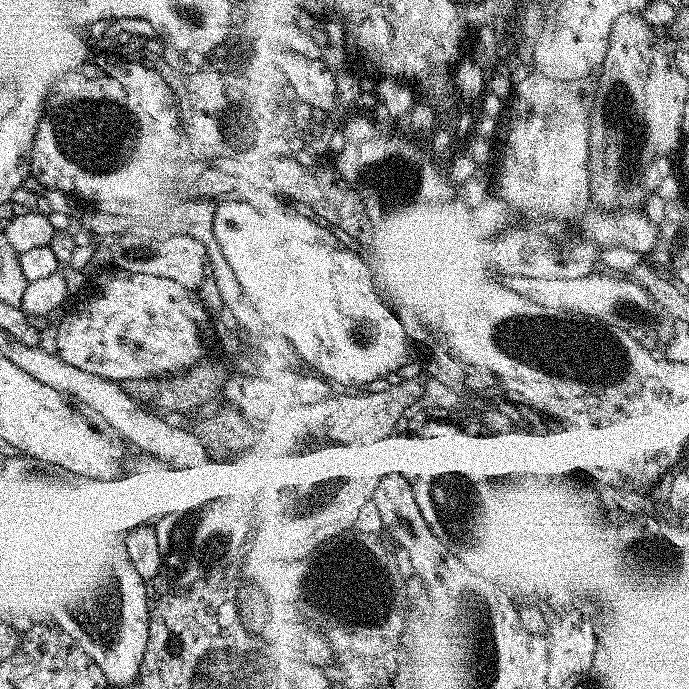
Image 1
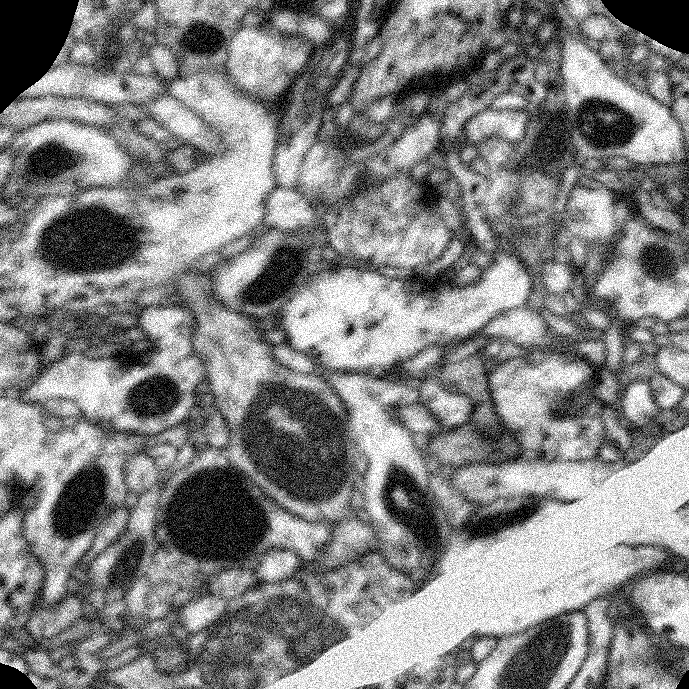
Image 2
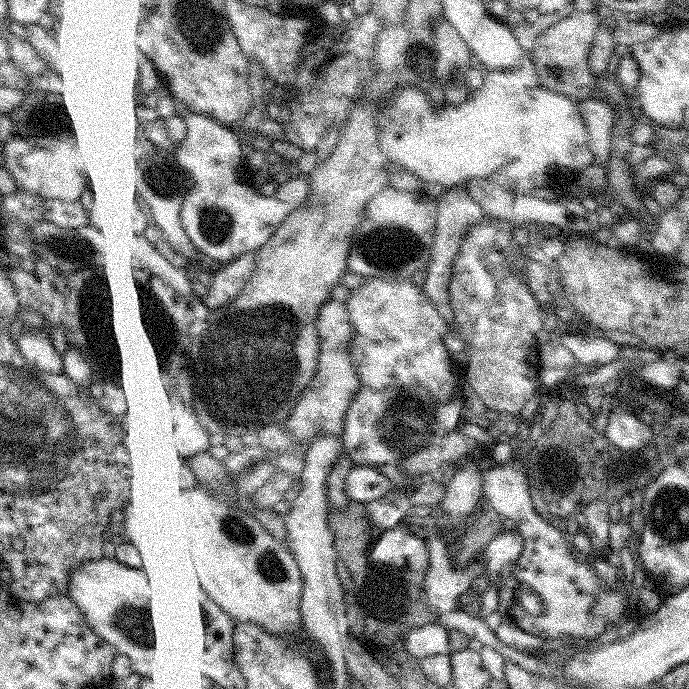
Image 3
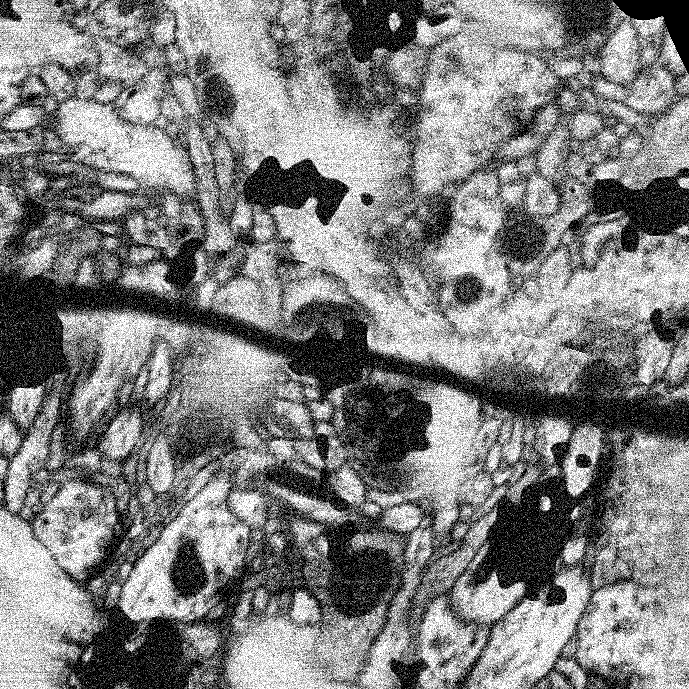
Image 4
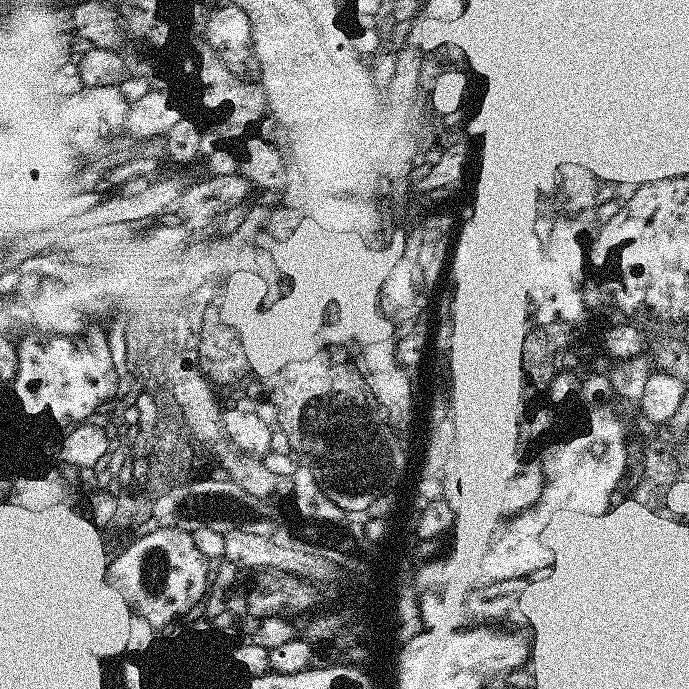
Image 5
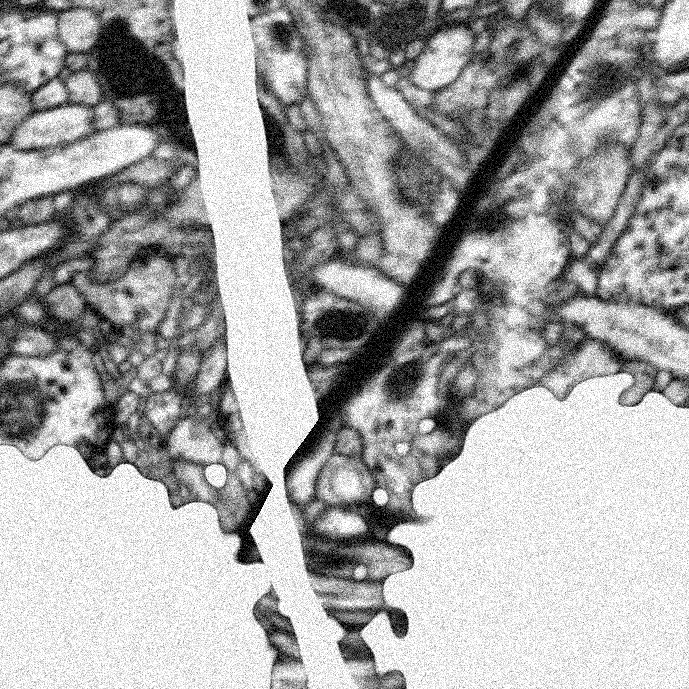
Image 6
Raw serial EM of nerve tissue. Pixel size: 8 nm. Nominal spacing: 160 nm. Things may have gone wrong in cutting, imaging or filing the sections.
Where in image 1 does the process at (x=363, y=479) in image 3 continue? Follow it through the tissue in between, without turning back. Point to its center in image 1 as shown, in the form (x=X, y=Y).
(x=256, y=400)

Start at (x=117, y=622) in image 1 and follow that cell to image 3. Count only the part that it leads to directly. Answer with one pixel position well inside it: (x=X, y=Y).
(x=116, y=602)

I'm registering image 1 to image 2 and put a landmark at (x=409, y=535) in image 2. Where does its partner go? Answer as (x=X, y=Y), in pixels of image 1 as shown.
(x=206, y=533)

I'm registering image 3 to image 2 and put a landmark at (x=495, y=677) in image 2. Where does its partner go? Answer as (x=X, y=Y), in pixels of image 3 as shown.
(x=109, y=576)

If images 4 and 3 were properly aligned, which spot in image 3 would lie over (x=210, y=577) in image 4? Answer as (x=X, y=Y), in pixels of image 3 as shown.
(x=542, y=614)

